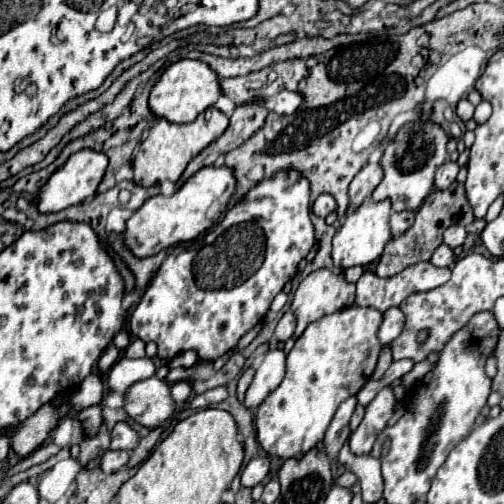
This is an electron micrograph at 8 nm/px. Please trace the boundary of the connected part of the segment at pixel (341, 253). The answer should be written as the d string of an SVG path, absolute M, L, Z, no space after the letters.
M389 201L363 203L359 209L349 213L345 223L335 233L335 239L333 239L333 263L335 263L335 267L349 269L355 265L363 267L363 265L377 261L383 253L383 247L391 241L389 217L391 217L391 203Z

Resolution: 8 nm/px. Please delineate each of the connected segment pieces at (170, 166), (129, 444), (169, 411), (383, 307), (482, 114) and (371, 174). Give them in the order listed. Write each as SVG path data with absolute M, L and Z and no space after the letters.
M209 107L205 113L201 113L193 123L171 123L167 119L159 119L155 127L151 127L149 137L141 143L141 149L137 153L137 157L133 159L133 171L135 177L133 181L141 187L151 187L151 185L159 185L163 181L177 181L181 177L181 173L185 171L187 163L199 155L209 143L213 143L217 137L223 135L223 131L227 129L229 119L215 107Z
M117 423L111 431L111 447L109 449L135 449L139 443L137 431L129 423Z
M149 377L135 383L133 387L129 387L125 399L127 401L123 409L129 413L129 417L149 429L167 423L177 409L167 381L159 377Z
M423 261L423 263L415 263L407 269L403 269L401 273L393 275L393 277L387 277L387 279L381 279L377 277L375 273L365 273L359 281L357 281L357 297L355 297L355 303L359 307L373 307L377 311L387 311L391 307L399 307L399 303L403 299L407 299L409 295L413 293L421 293L421 291L431 291L443 283L447 283L451 277L451 269L449 267L435 267L433 263L429 261Z
M481 101L477 107L475 107L475 123L477 125L481 125L481 123L485 123L487 119L491 117L491 103L487 103L487 101Z
M379 163L365 165L355 175L355 179L351 181L351 187L349 187L349 205L351 205L351 209L359 207L367 197L371 197L373 189L379 185L381 179L383 179L383 169L381 169Z

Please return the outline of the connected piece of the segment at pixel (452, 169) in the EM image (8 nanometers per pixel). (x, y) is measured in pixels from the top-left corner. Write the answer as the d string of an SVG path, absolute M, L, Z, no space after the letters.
M447 161L443 167L437 169L437 175L435 175L435 189L441 189L441 191L447 189L447 187L455 181L457 173L459 173L459 165L453 163L453 161Z

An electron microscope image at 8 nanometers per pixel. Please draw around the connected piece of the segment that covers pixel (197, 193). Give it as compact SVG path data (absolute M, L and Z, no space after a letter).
M203 167L193 177L189 177L175 195L157 195L145 201L143 207L127 221L127 229L123 233L125 243L137 257L151 257L175 243L193 241L219 221L221 213L227 211L227 203L233 193L235 171L231 171L231 167Z

